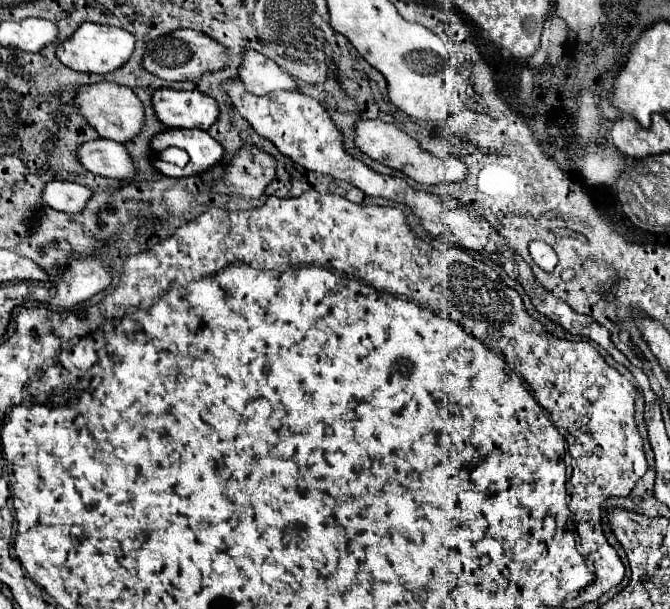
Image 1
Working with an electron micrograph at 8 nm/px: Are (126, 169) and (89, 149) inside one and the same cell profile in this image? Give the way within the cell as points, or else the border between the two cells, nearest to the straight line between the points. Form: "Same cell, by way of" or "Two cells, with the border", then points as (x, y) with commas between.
Same cell, by way of (102, 146)

